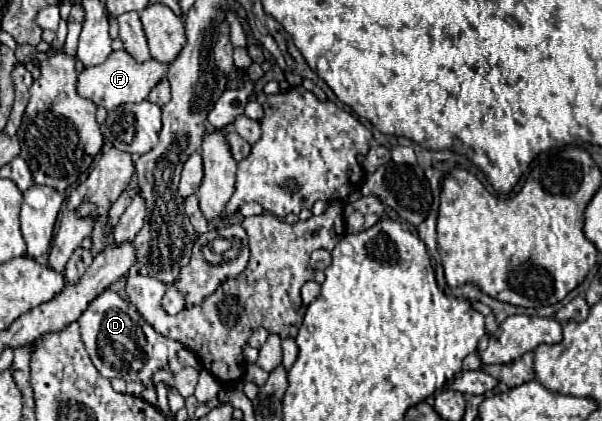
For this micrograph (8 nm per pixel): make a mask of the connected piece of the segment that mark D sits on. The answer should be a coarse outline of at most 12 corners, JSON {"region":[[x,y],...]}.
{"region":[[112,289],[78,319],[106,379],[168,365],[168,339]]}

